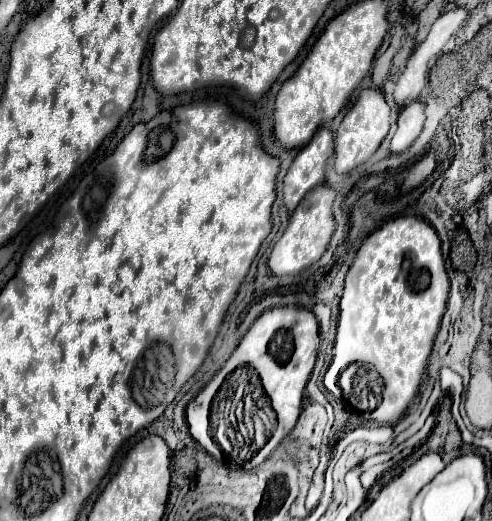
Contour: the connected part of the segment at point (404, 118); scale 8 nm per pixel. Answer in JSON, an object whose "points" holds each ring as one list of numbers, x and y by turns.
{"points":[[415,101,401,109,399,121,397,121,397,133,391,139,393,153,403,153,419,137,419,133,423,129,423,121,425,121,423,109,425,109,425,105,421,101]]}

